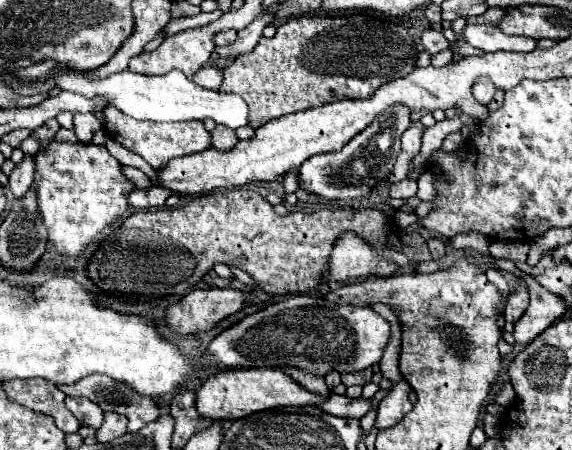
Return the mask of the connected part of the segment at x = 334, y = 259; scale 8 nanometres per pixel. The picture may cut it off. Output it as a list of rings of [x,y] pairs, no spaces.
[[[342,234],[334,250],[330,254],[330,276],[328,282],[348,282],[352,278],[378,274],[392,276],[398,270],[398,265],[376,256],[376,252],[356,234]]]

